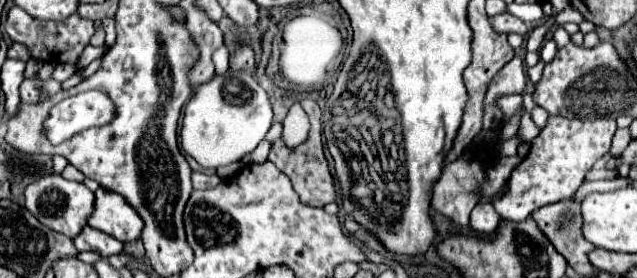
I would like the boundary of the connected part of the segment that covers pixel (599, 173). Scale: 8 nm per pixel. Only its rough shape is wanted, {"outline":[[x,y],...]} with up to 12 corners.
{"outline":[[604,155],[594,163],[586,179],[614,179],[618,169],[608,169],[606,163],[618,157]]}

